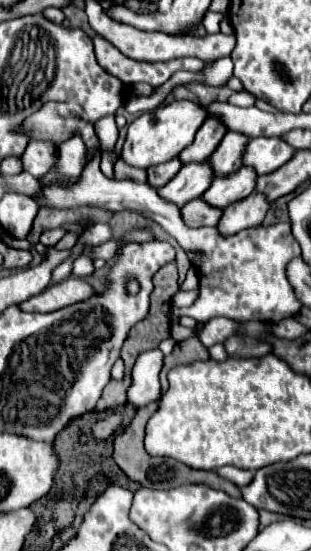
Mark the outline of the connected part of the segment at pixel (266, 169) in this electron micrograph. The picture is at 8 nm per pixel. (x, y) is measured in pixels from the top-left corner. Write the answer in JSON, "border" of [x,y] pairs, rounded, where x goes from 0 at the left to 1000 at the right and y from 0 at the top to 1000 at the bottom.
{"border":[[[826,249],[794,256],[781,274],[781,299],[814,303],[826,318],[859,318],[942,285],[949,270],[904,249]]]}

